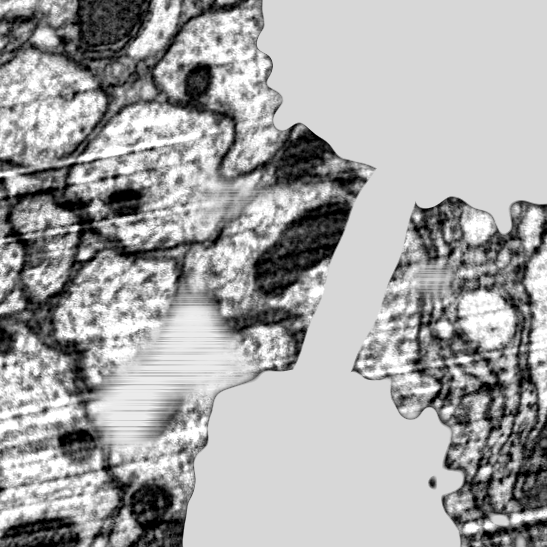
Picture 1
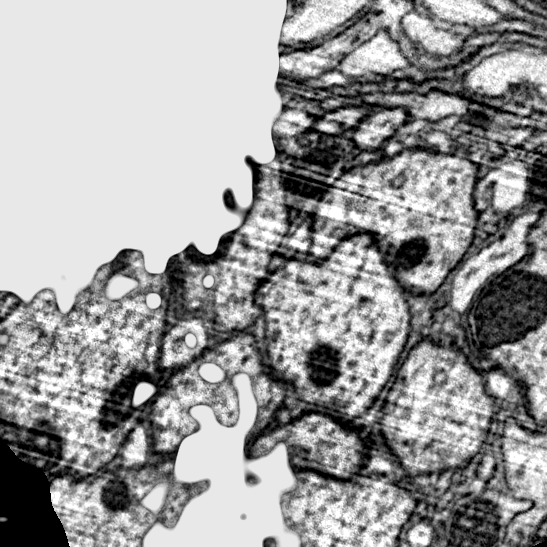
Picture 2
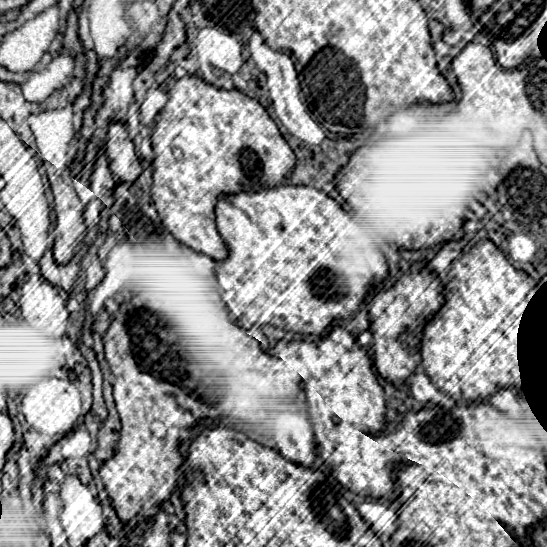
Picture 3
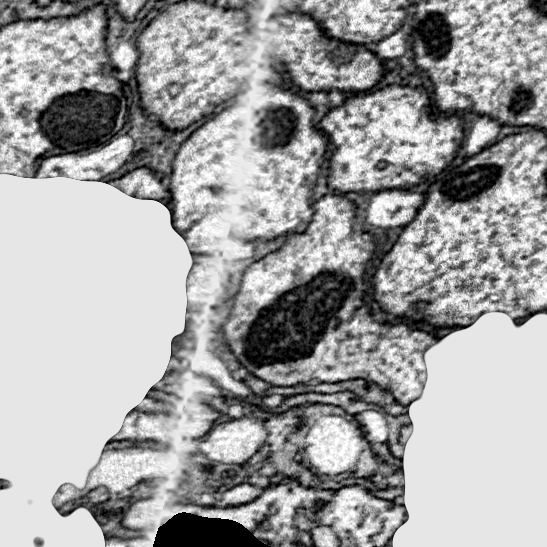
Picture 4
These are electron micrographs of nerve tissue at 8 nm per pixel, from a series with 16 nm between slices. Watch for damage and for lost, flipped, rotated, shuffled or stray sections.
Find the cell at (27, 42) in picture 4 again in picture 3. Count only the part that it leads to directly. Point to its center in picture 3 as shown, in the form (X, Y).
(364, 47)

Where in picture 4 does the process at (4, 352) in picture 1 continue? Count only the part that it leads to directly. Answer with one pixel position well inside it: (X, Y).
(532, 41)

